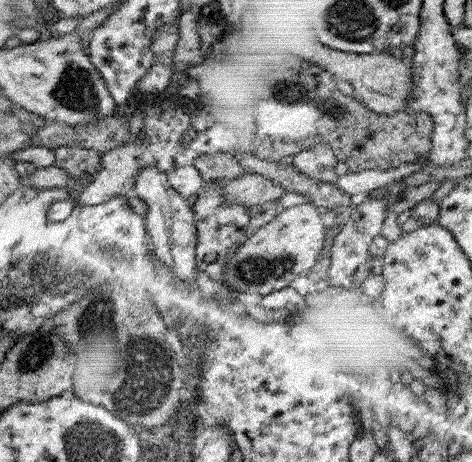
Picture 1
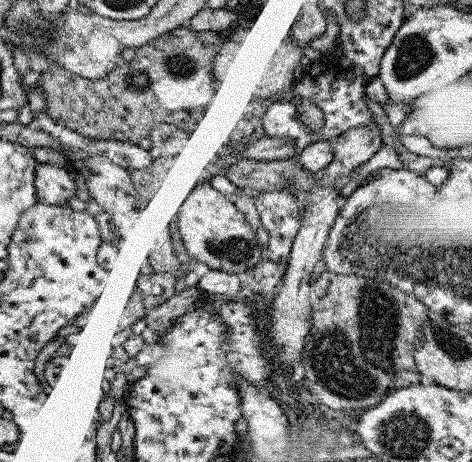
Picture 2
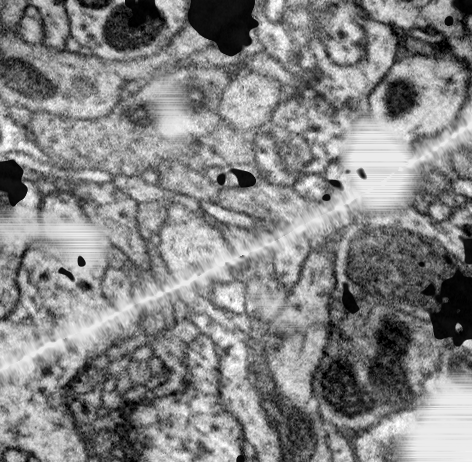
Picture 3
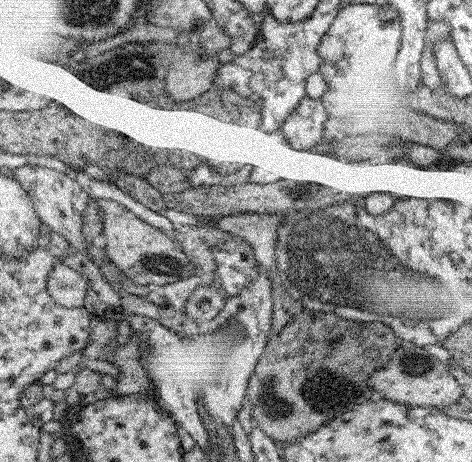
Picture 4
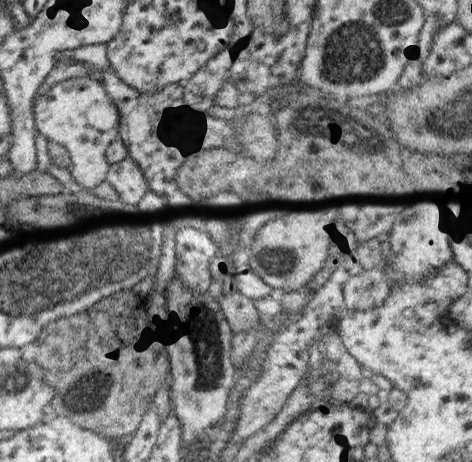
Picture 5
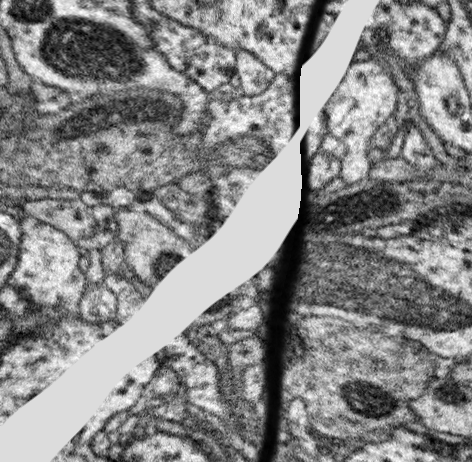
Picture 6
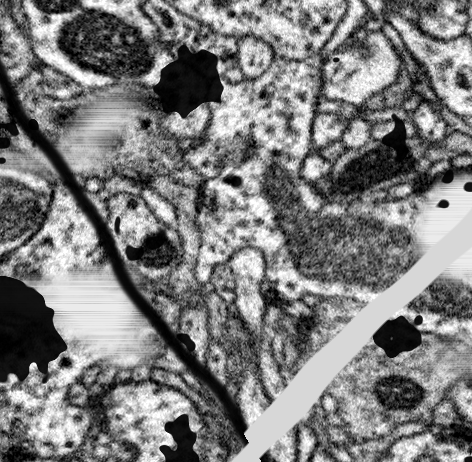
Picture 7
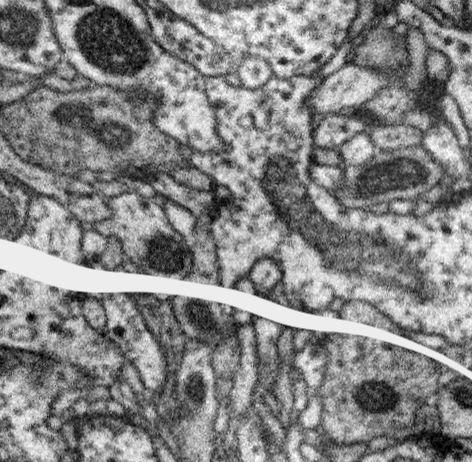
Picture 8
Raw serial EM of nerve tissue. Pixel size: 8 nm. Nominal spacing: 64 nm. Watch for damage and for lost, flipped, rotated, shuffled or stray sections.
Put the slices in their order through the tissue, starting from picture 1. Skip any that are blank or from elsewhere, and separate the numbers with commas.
1, 2, 3, 4, 5, 6, 7, 8

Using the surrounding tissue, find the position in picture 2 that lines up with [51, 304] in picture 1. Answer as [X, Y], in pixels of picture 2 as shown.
[419, 281]

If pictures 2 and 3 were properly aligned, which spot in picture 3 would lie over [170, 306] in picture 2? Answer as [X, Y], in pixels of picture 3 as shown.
[174, 325]

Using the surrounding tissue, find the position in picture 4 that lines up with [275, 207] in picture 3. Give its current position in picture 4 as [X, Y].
[221, 202]

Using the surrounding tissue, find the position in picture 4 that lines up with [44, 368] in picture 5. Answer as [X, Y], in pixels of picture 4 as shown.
[392, 362]

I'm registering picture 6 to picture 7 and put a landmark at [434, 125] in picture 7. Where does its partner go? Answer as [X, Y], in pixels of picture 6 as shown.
[425, 165]

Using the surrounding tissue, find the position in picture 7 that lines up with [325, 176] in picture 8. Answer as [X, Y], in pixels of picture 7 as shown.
[323, 171]

